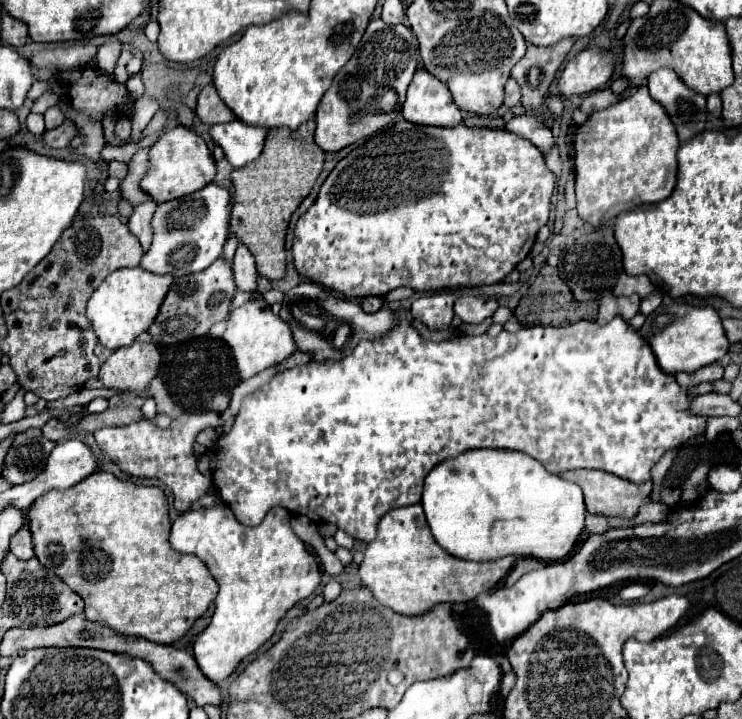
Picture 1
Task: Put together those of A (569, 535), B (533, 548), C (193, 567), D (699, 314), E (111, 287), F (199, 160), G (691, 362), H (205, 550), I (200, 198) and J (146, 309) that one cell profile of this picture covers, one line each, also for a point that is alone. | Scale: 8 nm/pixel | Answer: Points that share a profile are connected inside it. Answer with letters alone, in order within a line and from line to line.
A B
C
D G
E J
F
H
I

